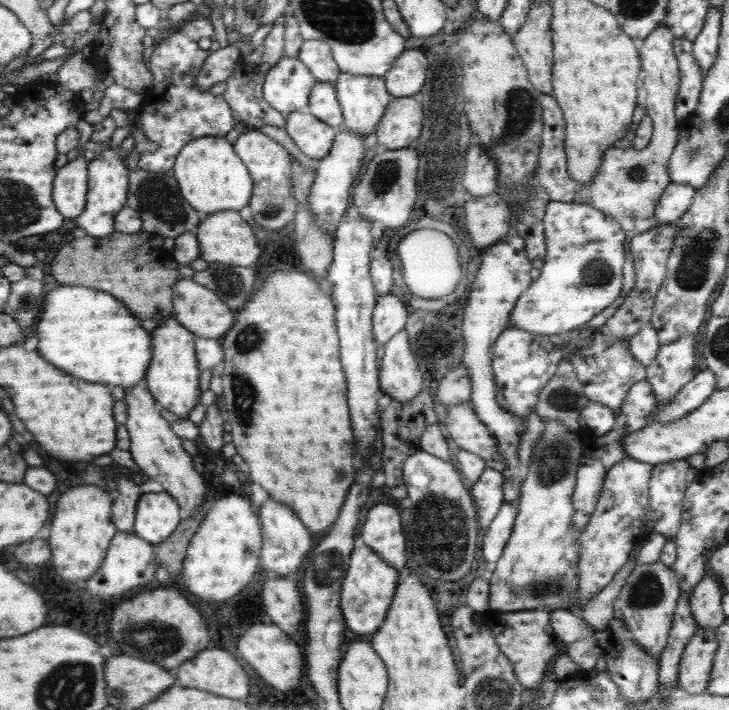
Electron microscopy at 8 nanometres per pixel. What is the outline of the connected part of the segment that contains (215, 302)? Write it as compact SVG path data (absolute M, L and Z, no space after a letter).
M182 278L174 284L172 303L175 310L174 318L196 337L217 339L228 332L234 324L235 310L224 304L212 289L198 284L192 278Z

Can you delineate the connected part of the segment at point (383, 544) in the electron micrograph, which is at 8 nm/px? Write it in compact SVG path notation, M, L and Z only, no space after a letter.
M377 503L367 512L366 521L358 533L362 542L387 561L392 568L406 568L406 537L399 509Z

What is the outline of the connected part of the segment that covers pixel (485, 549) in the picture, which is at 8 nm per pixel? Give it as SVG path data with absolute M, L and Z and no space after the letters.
M504 501L498 514L482 531L482 552L486 564L495 564L504 552L504 547L510 538L514 520L517 514L516 504Z

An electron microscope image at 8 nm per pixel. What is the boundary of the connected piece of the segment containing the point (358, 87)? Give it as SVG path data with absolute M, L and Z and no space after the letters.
M340 72L336 82L334 82L334 87L336 87L336 96L342 109L346 129L360 137L368 137L375 134L388 104L394 99L394 96L386 88L385 78L378 78L378 76L352 76L352 74Z

